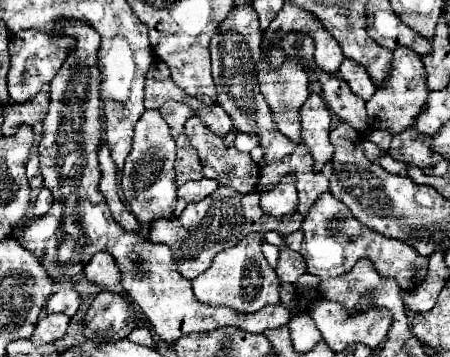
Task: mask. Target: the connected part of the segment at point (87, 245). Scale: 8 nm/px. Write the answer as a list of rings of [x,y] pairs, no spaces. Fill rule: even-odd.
[[[58,21],[52,29],[56,35],[68,35],[76,41],[76,47],[68,53],[58,75],[50,83],[50,109],[44,117],[44,137],[38,145],[40,149],[40,171],[44,177],[44,187],[54,195],[50,211],[42,217],[34,217],[16,233],[16,239],[22,247],[30,249],[46,267],[48,275],[54,281],[72,279],[78,275],[90,261],[90,253],[108,251],[120,265],[122,287],[130,297],[140,305],[142,313],[150,319],[154,333],[162,341],[178,341],[190,333],[208,333],[212,329],[222,329],[228,325],[246,329],[250,333],[264,333],[266,329],[282,327],[290,321],[290,311],[278,305],[266,305],[264,309],[242,315],[230,307],[210,307],[202,305],[202,311],[182,311],[198,307],[198,301],[190,289],[190,295],[172,295],[178,285],[176,265],[172,253],[166,245],[150,243],[122,229],[110,215],[106,201],[98,189],[102,177],[98,165],[98,149],[102,143],[102,99],[100,99],[100,69],[98,69],[98,49],[100,37],[98,31],[84,21]],[[136,263],[146,271],[144,277],[136,277]]]

